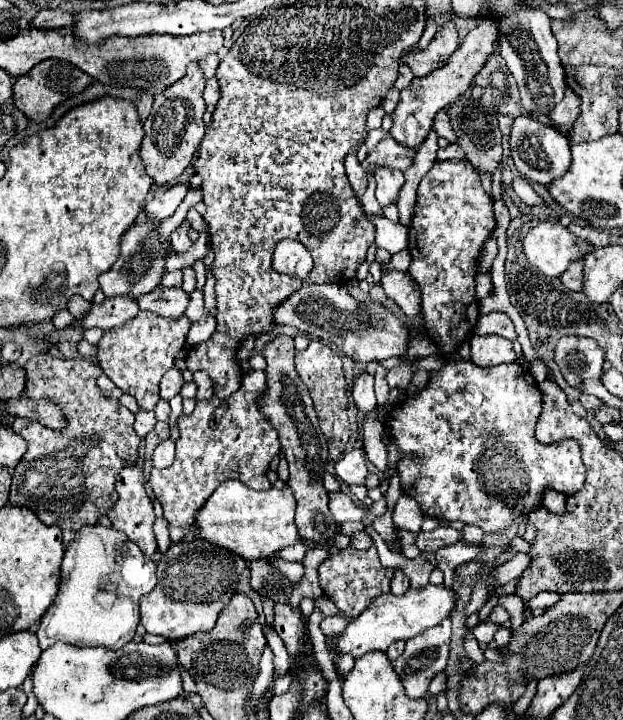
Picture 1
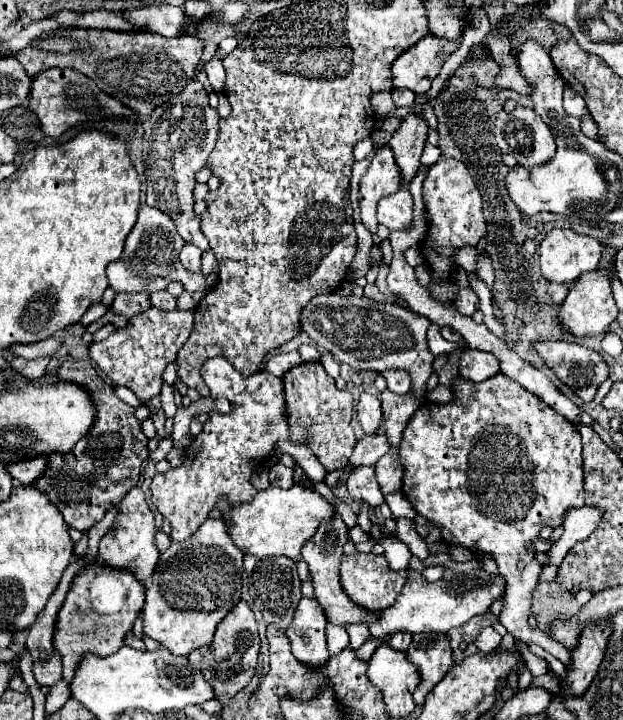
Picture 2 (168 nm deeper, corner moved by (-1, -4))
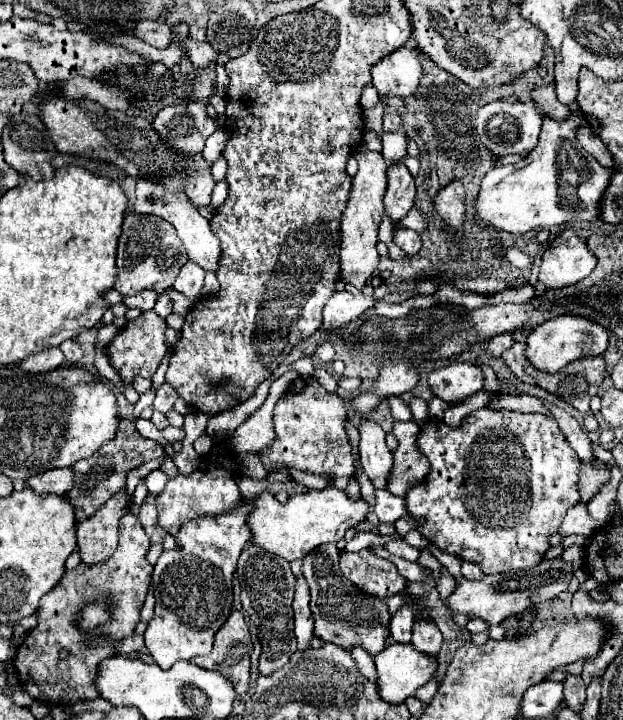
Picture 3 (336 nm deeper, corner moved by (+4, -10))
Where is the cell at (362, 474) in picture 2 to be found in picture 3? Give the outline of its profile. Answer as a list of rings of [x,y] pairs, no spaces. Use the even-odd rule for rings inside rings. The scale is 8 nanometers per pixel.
[[[388,490],[376,492],[374,512],[378,514],[380,522],[390,522],[390,524],[394,524],[400,516],[404,516],[404,514],[408,512],[408,510],[406,510],[406,500],[400,498],[400,496],[390,494]]]

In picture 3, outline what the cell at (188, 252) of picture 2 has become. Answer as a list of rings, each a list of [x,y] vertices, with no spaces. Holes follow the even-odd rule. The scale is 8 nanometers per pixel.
[[[186,262],[178,274],[178,278],[172,284],[172,290],[184,294],[186,298],[200,300],[202,298],[202,286],[204,286],[204,270],[194,264],[194,262]]]

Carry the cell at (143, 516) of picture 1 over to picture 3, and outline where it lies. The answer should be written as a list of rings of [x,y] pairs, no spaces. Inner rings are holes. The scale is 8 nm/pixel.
[[[130,512],[120,520],[118,548],[104,564],[80,564],[76,570],[68,570],[60,584],[56,584],[52,592],[42,596],[40,608],[36,612],[38,626],[24,636],[14,658],[14,670],[26,694],[48,704],[78,704],[84,700],[100,698],[100,692],[96,690],[96,674],[100,662],[116,656],[114,644],[126,636],[132,636],[134,628],[140,622],[140,610],[144,606],[152,574],[152,566],[146,560],[148,548],[150,540],[144,528]],[[102,594],[110,594],[110,620],[100,624],[100,628],[96,630],[82,632],[76,622],[80,620],[80,610],[84,608],[84,604],[100,600]],[[96,636],[106,636],[110,638],[110,642],[106,646],[90,646],[90,640],[94,640]],[[60,650],[68,650],[66,660],[60,658]]]

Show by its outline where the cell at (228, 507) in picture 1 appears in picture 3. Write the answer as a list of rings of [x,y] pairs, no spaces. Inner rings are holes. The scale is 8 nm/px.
[[[326,488],[326,490],[308,490],[302,494],[294,494],[286,504],[280,504],[270,492],[262,492],[256,498],[256,508],[248,516],[248,526],[252,528],[252,542],[260,544],[262,548],[270,550],[272,554],[284,556],[286,560],[304,558],[310,550],[328,544],[338,542],[344,538],[344,532],[348,528],[354,528],[356,524],[364,522],[368,516],[368,502],[360,496],[358,500],[352,500],[344,490]]]

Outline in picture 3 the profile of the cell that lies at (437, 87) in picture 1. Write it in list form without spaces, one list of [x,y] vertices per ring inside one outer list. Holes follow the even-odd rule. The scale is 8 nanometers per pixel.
[[[402,162],[392,164],[388,168],[388,190],[384,196],[386,216],[392,222],[398,222],[402,216],[406,216],[414,206],[414,194],[416,186],[412,184],[412,174],[408,168]]]

